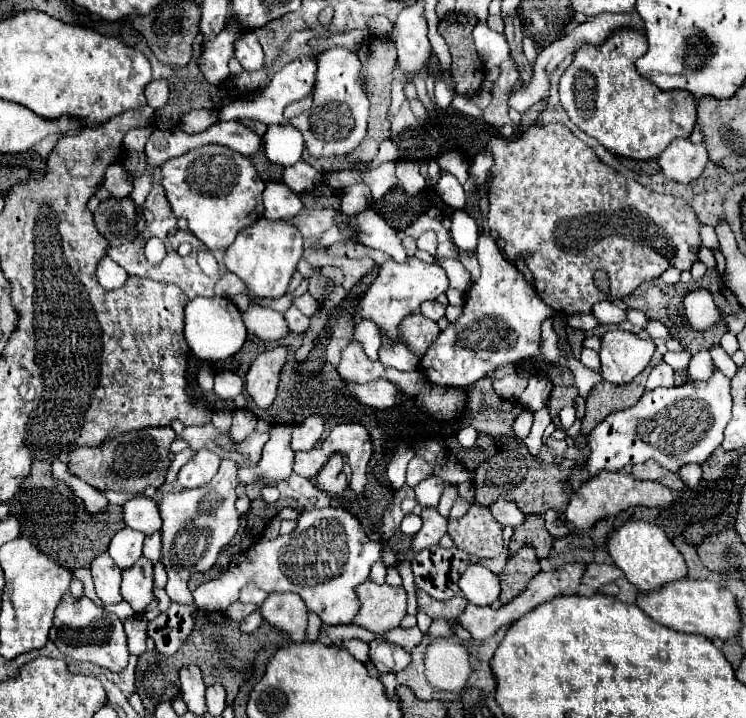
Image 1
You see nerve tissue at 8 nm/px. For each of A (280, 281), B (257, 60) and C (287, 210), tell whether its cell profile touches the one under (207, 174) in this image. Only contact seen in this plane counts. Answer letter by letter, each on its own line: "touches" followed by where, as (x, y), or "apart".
A: touches (243, 229)
B: apart
C: touches (262, 199)

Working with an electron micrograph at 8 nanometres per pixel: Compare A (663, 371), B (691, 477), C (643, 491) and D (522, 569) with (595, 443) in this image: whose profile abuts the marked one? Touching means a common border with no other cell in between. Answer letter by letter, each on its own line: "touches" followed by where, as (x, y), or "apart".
A: touches (659, 386)
B: touches (686, 464)
C: touches (609, 470)
D: apart

